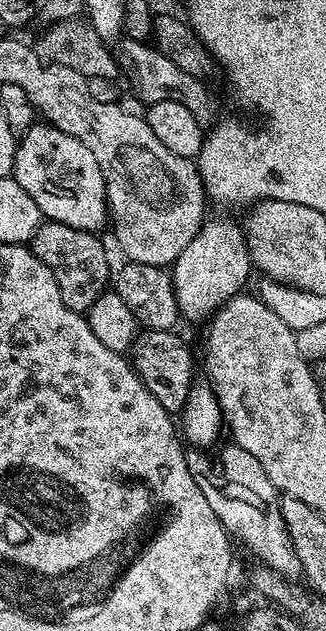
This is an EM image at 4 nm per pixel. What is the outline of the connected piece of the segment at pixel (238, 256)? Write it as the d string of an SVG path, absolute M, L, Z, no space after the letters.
M207 219L202 227L198 229L196 238L184 246L184 250L172 265L172 275L174 277L174 294L178 303L178 311L183 317L190 320L202 320L214 315L222 305L228 303L234 296L243 291L246 279L252 273L250 255L246 245L246 233L241 223L233 224L230 220L210 220Z

